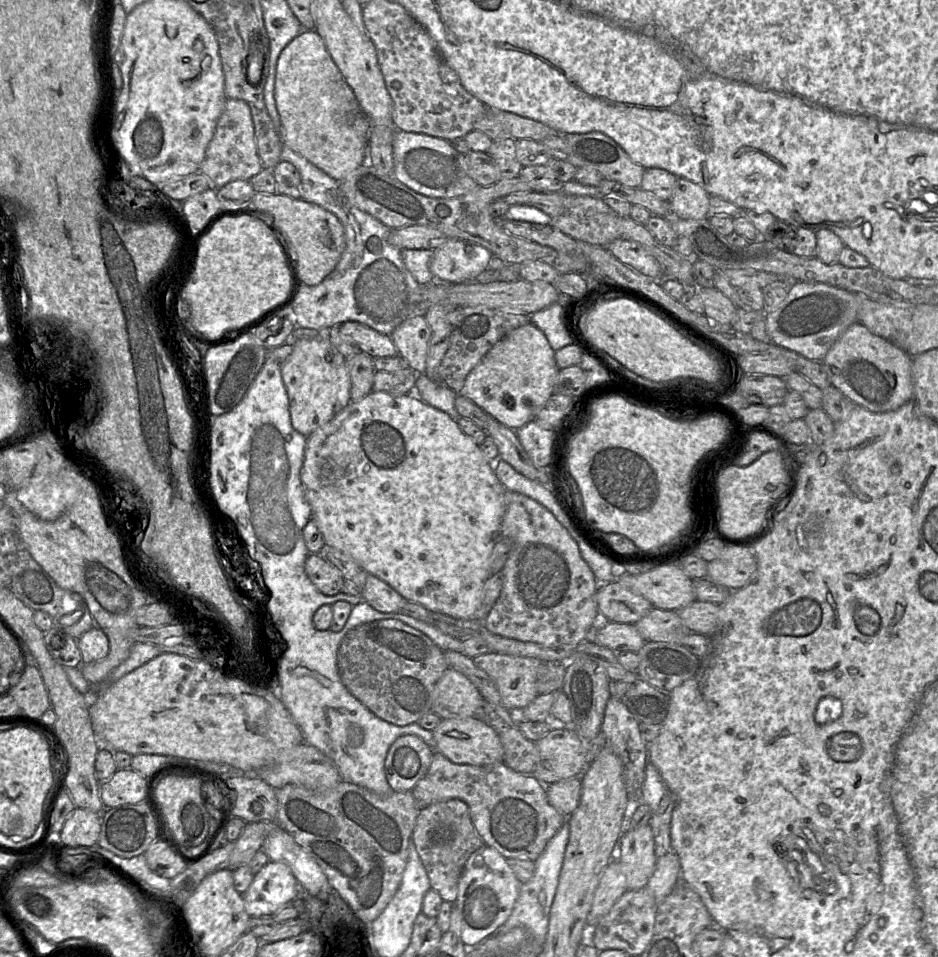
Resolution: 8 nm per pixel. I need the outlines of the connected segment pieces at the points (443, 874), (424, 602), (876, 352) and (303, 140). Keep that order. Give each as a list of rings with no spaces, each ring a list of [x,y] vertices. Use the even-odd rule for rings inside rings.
[[[450,799],[423,808],[416,819],[412,841],[428,875],[431,889],[435,890],[443,901],[455,904],[459,879],[468,858],[485,845],[471,821],[468,805],[462,800]]]
[[[371,391],[357,402],[349,404],[332,420],[307,436],[305,457],[301,469],[304,494],[312,508],[312,518],[317,522],[325,544],[351,557],[362,569],[393,587],[404,599],[421,604],[426,609],[454,618],[476,617],[481,606],[483,588],[490,577],[490,556],[501,536],[505,513],[506,489],[494,471],[494,464],[483,455],[480,446],[466,435],[457,421],[445,412],[421,400],[416,394],[390,395]]]
[[[854,323],[834,342],[822,364],[831,385],[855,404],[875,413],[894,411],[913,396],[912,356],[890,341]]]
[[[302,30],[281,52],[274,97],[281,120],[280,137],[293,151],[337,181],[369,162],[372,124],[315,30]]]

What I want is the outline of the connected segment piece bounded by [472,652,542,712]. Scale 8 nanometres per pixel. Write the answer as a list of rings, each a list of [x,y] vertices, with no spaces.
[[[488,652],[472,659],[492,678],[502,705],[508,710],[518,712],[538,696],[536,680],[542,660],[497,652]]]

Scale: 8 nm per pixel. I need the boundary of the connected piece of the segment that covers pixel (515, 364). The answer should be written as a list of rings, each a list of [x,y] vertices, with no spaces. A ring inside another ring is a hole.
[[[528,323],[499,340],[468,374],[458,394],[467,397],[492,418],[518,430],[536,419],[541,408],[554,394],[559,373],[555,352],[544,333]]]

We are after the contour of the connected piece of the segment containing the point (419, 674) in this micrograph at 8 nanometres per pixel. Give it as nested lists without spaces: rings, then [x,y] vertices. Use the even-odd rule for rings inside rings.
[[[381,619],[350,629],[338,648],[338,673],[348,691],[380,719],[405,726],[432,712],[434,689],[449,668],[444,651],[427,635],[398,619]]]

